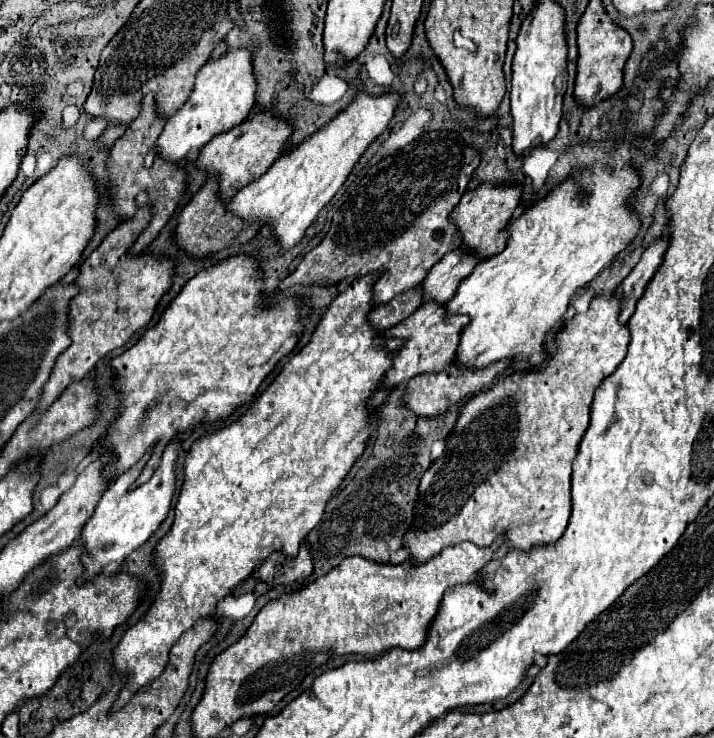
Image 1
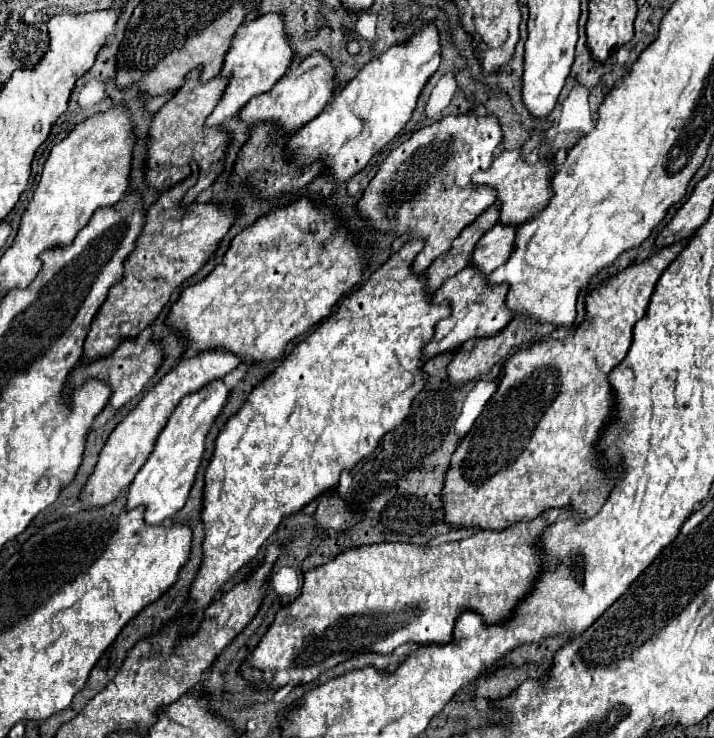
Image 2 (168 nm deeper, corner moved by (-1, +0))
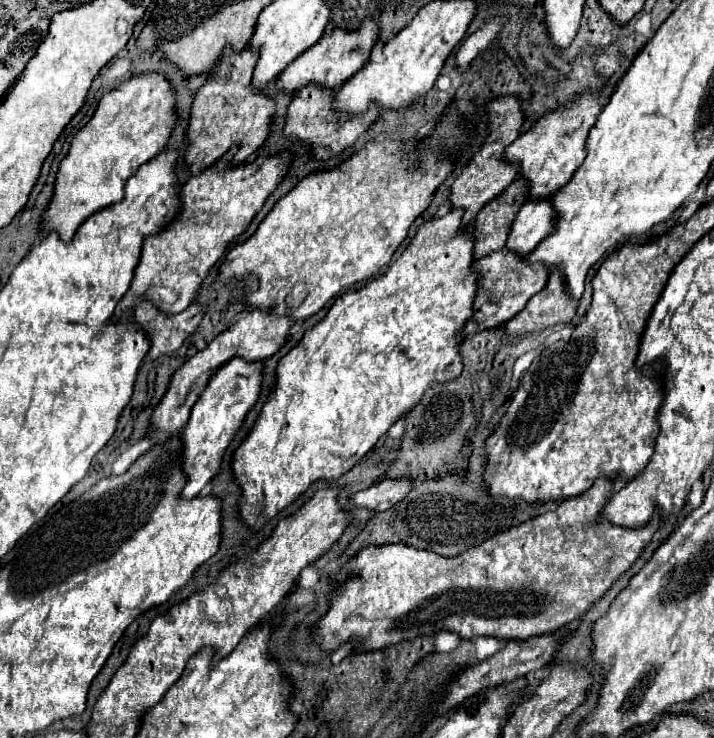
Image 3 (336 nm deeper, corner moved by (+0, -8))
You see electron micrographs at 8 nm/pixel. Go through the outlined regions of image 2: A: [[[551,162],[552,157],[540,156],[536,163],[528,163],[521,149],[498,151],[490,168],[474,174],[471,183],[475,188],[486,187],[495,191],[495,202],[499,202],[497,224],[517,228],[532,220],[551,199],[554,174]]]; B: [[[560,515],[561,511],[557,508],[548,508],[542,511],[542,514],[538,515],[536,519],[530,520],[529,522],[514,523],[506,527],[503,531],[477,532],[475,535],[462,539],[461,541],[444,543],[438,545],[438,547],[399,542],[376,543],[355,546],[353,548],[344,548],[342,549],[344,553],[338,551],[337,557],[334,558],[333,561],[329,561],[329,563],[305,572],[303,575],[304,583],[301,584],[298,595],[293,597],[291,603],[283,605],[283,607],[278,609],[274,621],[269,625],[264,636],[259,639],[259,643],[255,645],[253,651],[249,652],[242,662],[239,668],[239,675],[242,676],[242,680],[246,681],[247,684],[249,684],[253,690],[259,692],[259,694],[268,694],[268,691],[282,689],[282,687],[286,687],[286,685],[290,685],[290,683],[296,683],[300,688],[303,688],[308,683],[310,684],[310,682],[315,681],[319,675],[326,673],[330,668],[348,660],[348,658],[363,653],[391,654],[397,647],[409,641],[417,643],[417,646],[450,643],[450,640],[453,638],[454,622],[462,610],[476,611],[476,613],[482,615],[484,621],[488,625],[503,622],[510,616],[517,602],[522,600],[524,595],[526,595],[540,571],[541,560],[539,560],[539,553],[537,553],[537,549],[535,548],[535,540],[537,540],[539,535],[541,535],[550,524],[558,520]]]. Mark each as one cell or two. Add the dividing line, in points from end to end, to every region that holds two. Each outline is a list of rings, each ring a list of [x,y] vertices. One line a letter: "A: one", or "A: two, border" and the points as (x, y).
A: one
B: one

